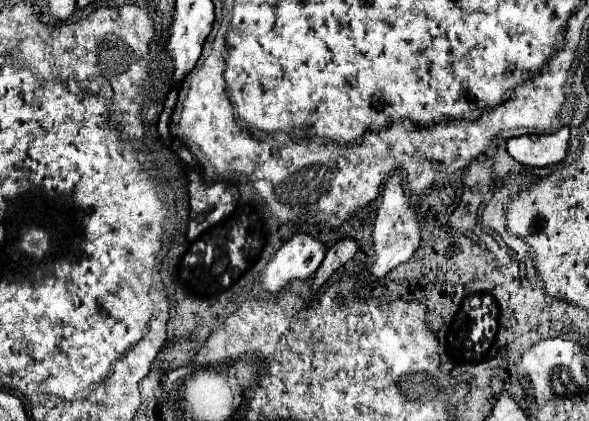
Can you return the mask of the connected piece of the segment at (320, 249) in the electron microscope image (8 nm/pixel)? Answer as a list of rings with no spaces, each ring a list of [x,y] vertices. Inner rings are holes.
[[[296,234],[274,254],[266,264],[260,286],[268,294],[278,294],[294,280],[310,278],[326,256],[326,248],[320,240],[314,240],[308,234]]]

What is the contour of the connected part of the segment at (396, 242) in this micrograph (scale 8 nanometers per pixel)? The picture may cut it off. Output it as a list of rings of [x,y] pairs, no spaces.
[[[394,174],[388,178],[386,186],[384,186],[384,194],[382,194],[382,204],[378,208],[378,216],[374,222],[374,232],[372,232],[372,240],[374,240],[374,256],[376,260],[372,262],[372,276],[374,278],[384,278],[390,270],[394,270],[396,266],[404,264],[406,260],[412,258],[414,250],[420,244],[420,224],[418,224],[418,216],[414,206],[408,204],[406,192],[402,188],[402,176]]]

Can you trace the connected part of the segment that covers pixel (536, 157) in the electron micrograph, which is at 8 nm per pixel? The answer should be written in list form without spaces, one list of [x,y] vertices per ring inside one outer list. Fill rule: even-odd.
[[[564,126],[548,136],[520,136],[508,140],[508,154],[524,166],[544,168],[562,162],[568,154],[570,130]]]

